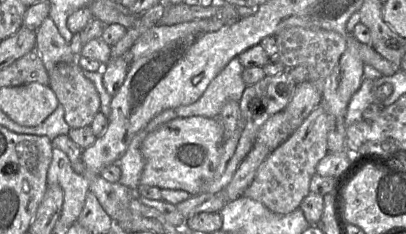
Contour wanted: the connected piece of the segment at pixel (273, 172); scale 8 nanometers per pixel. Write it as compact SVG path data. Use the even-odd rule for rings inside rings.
M323 105L316 107L303 123L261 164L243 196L263 204L271 212L289 214L299 208L310 193L310 181L319 161L327 155L329 120Z

